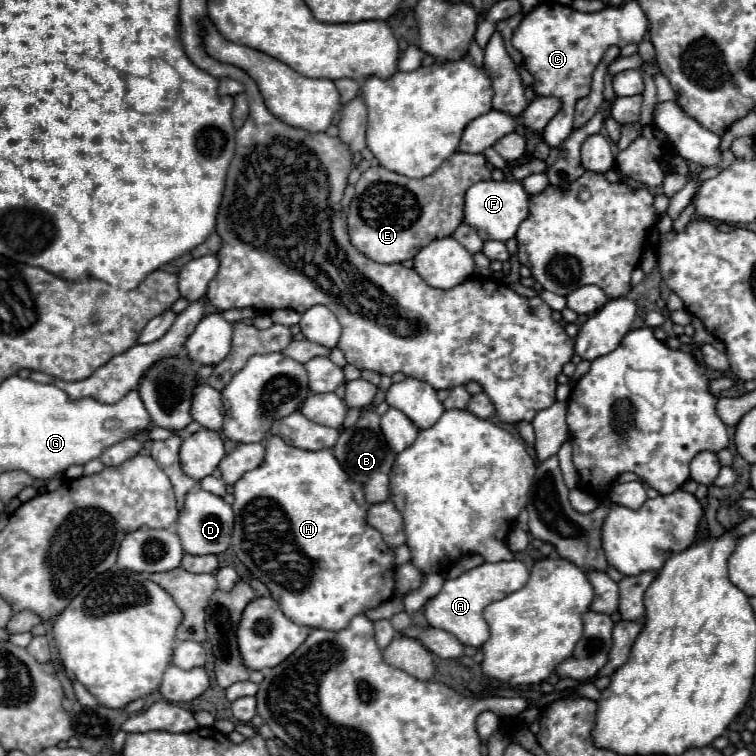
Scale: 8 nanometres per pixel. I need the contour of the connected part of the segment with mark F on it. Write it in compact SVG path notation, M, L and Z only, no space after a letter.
M477 182L473 184L467 194L465 194L465 208L463 208L463 222L467 226L473 226L477 234L481 234L483 242L487 240L499 240L507 242L515 238L515 232L519 224L527 218L529 214L529 194L523 190L521 182Z

